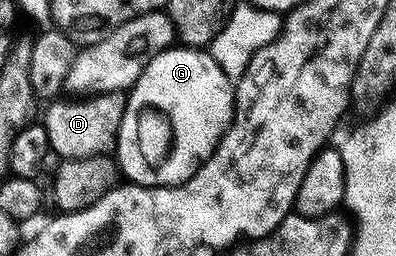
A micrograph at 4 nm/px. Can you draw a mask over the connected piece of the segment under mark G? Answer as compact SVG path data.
M174 46L168 48L166 52L161 52L143 70L143 74L133 83L133 87L128 89L127 99L125 101L125 113L123 122L119 126L117 135L117 147L115 149L115 159L120 172L128 183L141 184L144 188L175 188L178 184L187 182L211 158L211 154L217 149L217 144L223 138L223 134L229 128L229 123L233 121L233 93L234 85L229 76L223 74L223 70L215 62L215 58L210 56L208 51L199 48L190 48L188 46Z

